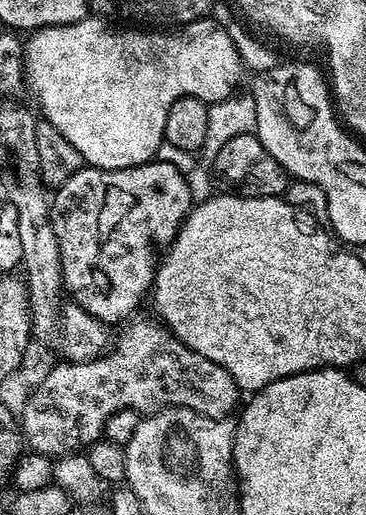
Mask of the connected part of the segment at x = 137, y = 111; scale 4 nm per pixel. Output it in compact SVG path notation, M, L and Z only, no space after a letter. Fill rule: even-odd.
M87 16L67 26L43 26L42 29L33 31L25 39L22 48L22 72L25 85L28 90L30 86L31 92L34 93L34 98L38 101L39 108L42 109L41 117L50 122L52 128L56 128L56 132L60 132L60 136L64 136L64 140L68 140L68 144L76 148L76 152L80 152L83 163L87 167L95 170L123 170L133 166L142 166L146 162L155 161L158 149L161 148L164 141L164 120L168 120L168 108L172 108L177 98L201 98L203 102L213 104L223 102L235 93L237 86L234 85L238 82L238 69L242 70L244 66L242 58L238 55L236 44L229 38L227 27L222 24L217 26L212 19L213 17L210 16L197 18L194 22L187 22L174 29L130 28L134 30L121 30L118 27L121 25L101 16Z

